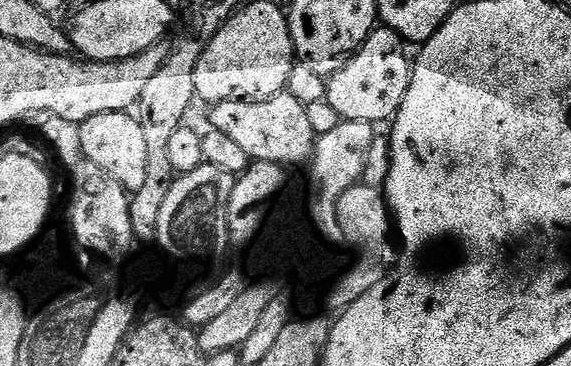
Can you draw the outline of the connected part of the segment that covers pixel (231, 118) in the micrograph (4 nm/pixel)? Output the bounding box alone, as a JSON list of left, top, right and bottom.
[209,90,315,163]

